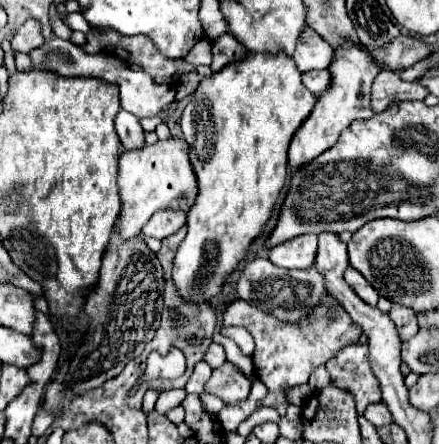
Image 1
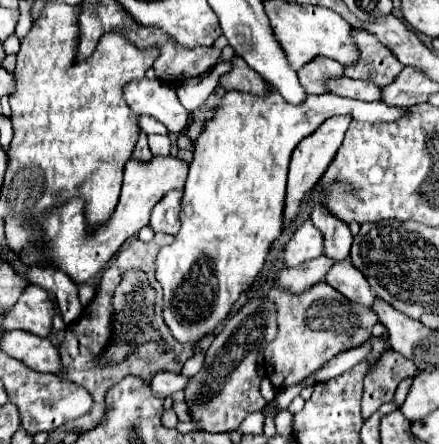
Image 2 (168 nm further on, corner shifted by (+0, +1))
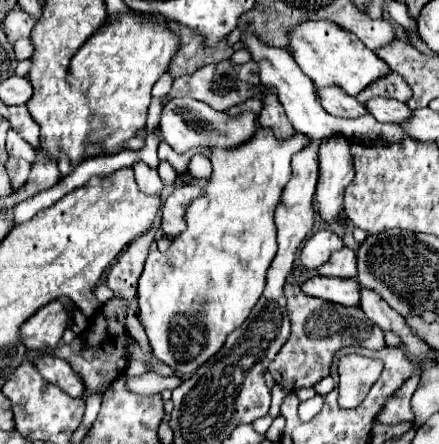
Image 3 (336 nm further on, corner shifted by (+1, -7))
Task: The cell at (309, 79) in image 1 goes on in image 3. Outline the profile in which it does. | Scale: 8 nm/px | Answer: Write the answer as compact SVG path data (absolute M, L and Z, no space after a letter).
M370 100L368 110L378 122L408 122L412 118L412 110L398 100Z

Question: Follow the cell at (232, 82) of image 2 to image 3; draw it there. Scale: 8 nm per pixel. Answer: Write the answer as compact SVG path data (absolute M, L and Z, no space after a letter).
M266 92L262 96L262 100L264 100L264 108L260 112L260 126L262 128L270 128L278 140L292 138L296 134L296 130L292 128L292 124L284 116L284 108L278 102L278 98L274 94Z

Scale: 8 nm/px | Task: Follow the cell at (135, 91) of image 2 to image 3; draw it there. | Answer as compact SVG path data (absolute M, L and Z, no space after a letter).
M174 98L170 100L164 110L162 110L162 136L164 142L168 142L178 154L184 154L186 150L194 146L204 146L208 150L214 148L238 148L240 144L246 144L258 130L258 114L254 112L242 112L242 114L228 114L228 112L218 112L210 108L204 102L198 102L194 98Z

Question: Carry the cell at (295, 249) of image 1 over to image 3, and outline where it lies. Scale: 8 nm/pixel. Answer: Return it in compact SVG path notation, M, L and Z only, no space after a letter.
M318 230L306 240L304 248L300 250L300 262L306 268L318 268L330 258L334 250L342 250L342 248L344 242L338 234L334 234L332 230Z

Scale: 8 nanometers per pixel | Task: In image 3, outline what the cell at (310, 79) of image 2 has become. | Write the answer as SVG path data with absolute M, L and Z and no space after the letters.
M318 88L318 100L328 114L338 118L360 118L364 114L370 114L364 104L352 96L344 96L340 88Z

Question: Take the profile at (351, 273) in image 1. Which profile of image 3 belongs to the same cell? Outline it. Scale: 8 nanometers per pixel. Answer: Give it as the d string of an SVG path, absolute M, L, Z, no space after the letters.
M314 276L314 278L306 280L300 288L306 296L322 298L328 302L336 302L336 304L344 304L344 306L358 306L360 304L360 286L356 280Z

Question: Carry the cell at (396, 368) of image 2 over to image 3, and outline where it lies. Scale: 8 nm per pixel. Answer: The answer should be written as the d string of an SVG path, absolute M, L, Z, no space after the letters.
M418 374L412 376L412 380L408 380L408 384L404 384L404 388L400 388L400 392L396 392L396 396L392 396L392 400L388 400L388 404L384 406L384 412L376 418L376 422L382 424L400 424L400 422L412 422L412 408L410 408L410 398L418 386Z

